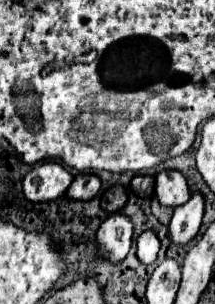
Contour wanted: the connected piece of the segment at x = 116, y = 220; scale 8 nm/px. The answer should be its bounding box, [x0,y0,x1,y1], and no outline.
[98,213,134,263]

